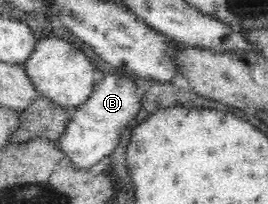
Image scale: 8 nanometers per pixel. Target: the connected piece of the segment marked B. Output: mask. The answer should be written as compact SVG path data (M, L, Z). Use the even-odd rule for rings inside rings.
M119 71L106 73L102 80L95 82L88 98L70 111L69 121L55 143L70 165L79 170L90 170L114 150L120 131L134 118L139 108L140 93L136 90L136 84Z

